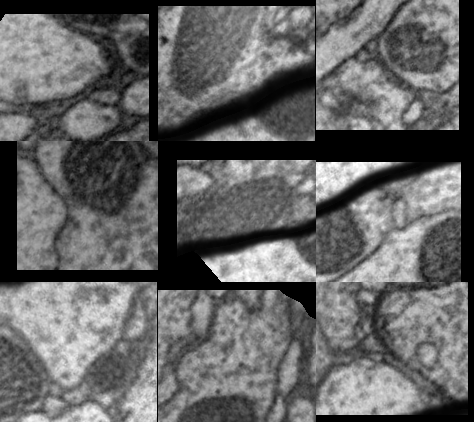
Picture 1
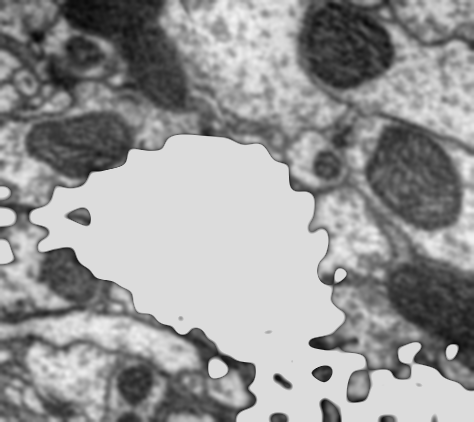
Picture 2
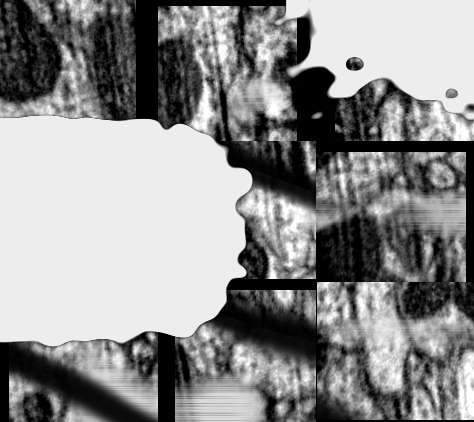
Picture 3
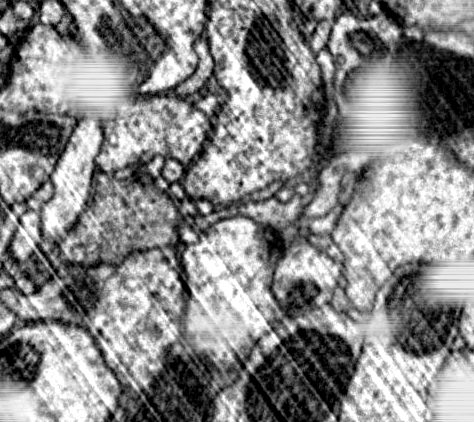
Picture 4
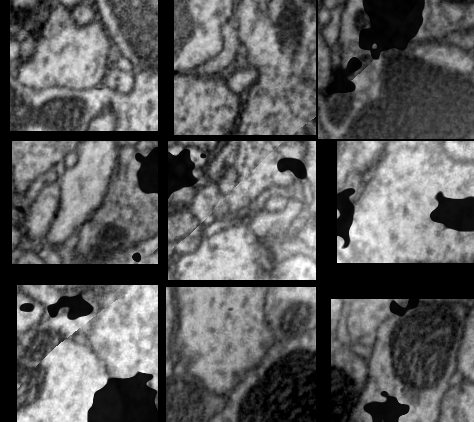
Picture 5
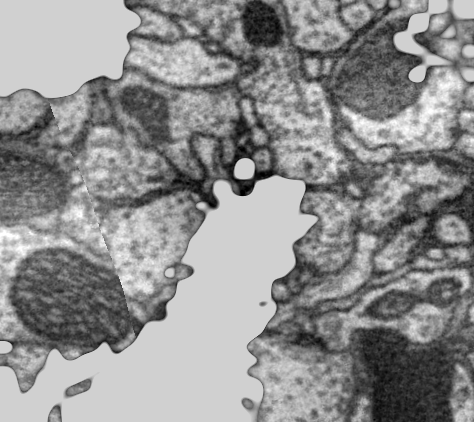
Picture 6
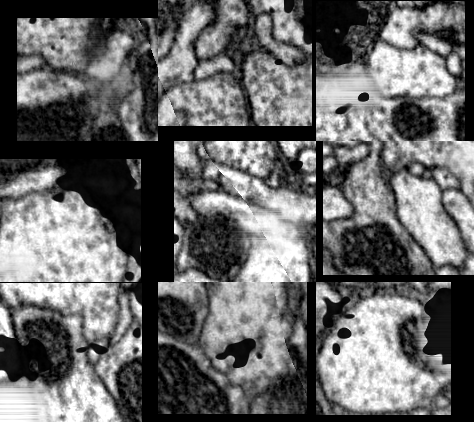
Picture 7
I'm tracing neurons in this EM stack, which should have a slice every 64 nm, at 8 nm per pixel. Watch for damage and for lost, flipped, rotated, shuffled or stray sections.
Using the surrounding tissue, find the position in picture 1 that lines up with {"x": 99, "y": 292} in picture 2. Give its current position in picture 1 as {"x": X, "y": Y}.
{"x": 384, "y": 52}

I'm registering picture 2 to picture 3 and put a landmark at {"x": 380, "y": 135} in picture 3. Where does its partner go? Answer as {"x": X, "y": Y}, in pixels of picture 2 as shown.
{"x": 102, "y": 317}

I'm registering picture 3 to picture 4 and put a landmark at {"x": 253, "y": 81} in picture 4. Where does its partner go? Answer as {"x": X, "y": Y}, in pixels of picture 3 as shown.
{"x": 187, "y": 118}

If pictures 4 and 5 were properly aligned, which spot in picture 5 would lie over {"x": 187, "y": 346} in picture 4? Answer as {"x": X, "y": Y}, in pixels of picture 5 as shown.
{"x": 182, "y": 364}

